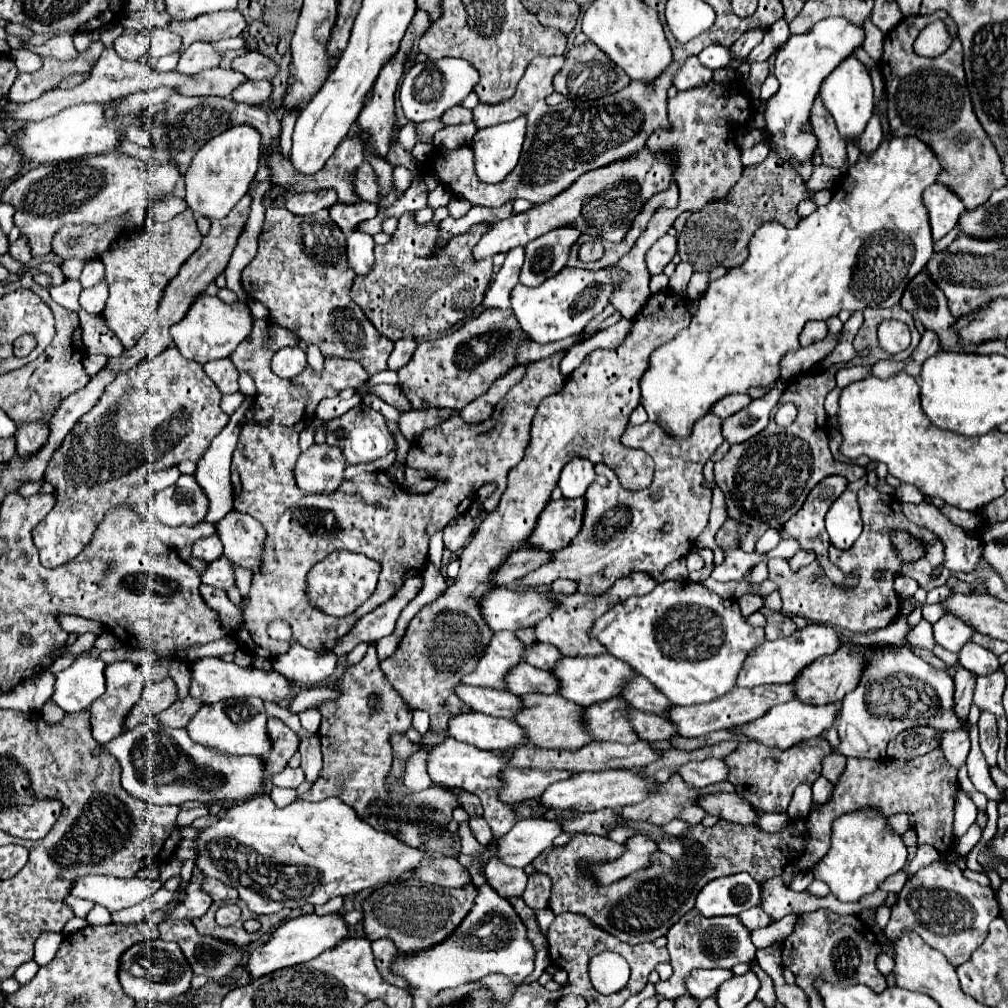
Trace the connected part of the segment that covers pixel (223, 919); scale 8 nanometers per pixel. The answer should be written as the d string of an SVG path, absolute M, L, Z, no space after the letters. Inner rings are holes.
M225 903L225 909L219 911L221 925L231 925L231 923L239 921L239 917L241 917L241 909L237 905L231 905L231 903Z

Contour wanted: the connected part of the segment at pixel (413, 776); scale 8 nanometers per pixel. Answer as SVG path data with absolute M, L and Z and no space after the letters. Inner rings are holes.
M421 749L417 755L408 759L403 781L407 793L421 792L433 784L425 767L425 759L427 749Z

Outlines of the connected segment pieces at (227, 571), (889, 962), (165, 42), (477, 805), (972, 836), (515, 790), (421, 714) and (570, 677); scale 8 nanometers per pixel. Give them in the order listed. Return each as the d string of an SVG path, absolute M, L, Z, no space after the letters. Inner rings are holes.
M227 557L223 559L217 559L209 565L209 569L205 573L201 573L201 581L211 585L211 587L219 587L219 589L235 589L237 587L237 581L235 581L235 571L233 571L233 565Z
M878 941L879 946L881 947L881 953L879 954L879 957L877 957L877 968L879 969L879 972L886 977L888 973L892 972L895 963L883 949L882 941Z
M155 27L155 29L141 29L139 33L145 33L149 37L149 57L165 57L181 49L179 35L167 29Z
M445 786L439 787L457 796L462 808L470 817L481 817L483 815L483 807L481 802L474 793L470 793L460 788L448 788Z
M974 823L961 839L955 844L955 852L961 857L966 857L975 847L982 836L981 829Z
M507 767L505 771L501 771L501 779L505 781L505 787L499 793L499 797L503 797L505 803L519 803L525 799L535 799L535 797L541 797L549 785L569 779L571 775L573 773L565 769L541 771L541 769Z
M415 711L415 713L413 713L413 727L415 727L421 735L425 735L425 733L429 731L429 715L427 715L425 711Z
M609 653L599 657L563 657L559 661L559 667L555 667L555 677L561 681L561 695L583 707L589 707L597 701L607 701L611 697L619 697L623 693L623 687L635 675L635 669Z

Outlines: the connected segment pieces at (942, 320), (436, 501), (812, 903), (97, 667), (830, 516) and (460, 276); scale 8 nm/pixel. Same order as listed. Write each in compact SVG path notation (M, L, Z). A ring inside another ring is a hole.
M927 269L911 279L899 303L913 315L913 319L919 319L927 329L939 335L941 347L945 351L961 351L957 345L957 335L951 331L955 317L949 313L947 297L931 279Z
M255 319L249 337L243 339L229 356L233 363L221 359L205 365L205 373L215 381L221 393L235 391L237 367L239 373L245 372L253 377L259 394L255 397L255 419L243 427L233 453L231 483L235 487L235 509L259 519L267 531L267 567L263 567L259 575L253 575L249 603L241 603L243 625L239 627L241 633L251 635L249 653L265 659L279 657L289 649L287 641L275 641L267 635L267 627L277 619L287 621L293 629L293 639L305 647L331 651L365 613L387 603L403 587L409 573L421 571L427 565L431 535L463 513L463 501L467 513L477 489L485 483L497 483L495 493L485 501L485 509L493 511L507 487L509 469L523 458L539 403L545 397L559 393L565 383L565 375L559 371L563 355L553 355L529 365L523 381L511 387L483 423L465 423L455 411L449 421L427 429L412 444L406 466L433 475L431 479L437 481L437 487L429 493L409 493L405 487L391 481L385 471L357 475L327 495L303 493L295 483L293 469L301 455L297 439L307 427L307 417L315 415L315 407L321 399L337 397L339 391L365 383L369 375L357 361L325 357L323 373L315 373L309 367L309 371L303 371L301 375L280 378L271 371L271 357L279 349L295 345L299 345L295 331L279 327L269 319ZM341 549L381 561L383 571L375 595L371 595L365 605L347 617L331 617L311 605L307 595L307 573L319 559Z
M777 877L773 879L767 879L763 885L761 885L761 893L763 893L763 905L761 909L765 913L769 913L773 919L781 919L789 913L803 913L803 911L813 911L813 909L819 909L819 907L827 907L839 915L857 915L861 909L865 907L879 907L887 893L885 891L877 891L875 895L867 895L867 899L863 899L863 903L839 903L833 895L827 895L827 897L813 897L813 895L807 895L805 891L801 893L795 893L791 891L783 881L779 881Z
M81 655L69 669L57 673L53 701L65 711L75 713L89 705L105 691L105 663L101 659Z
M849 489L843 491L841 497L835 499L833 505L829 507L825 515L825 523L831 543L839 549L849 549L861 535L861 527L863 527L857 495Z
M403 213L399 227L387 245L375 245L375 269L371 275L355 277L351 299L363 309L367 319L391 341L403 335L421 339L431 333L443 333L455 323L469 319L481 305L485 289L493 275L493 261L473 259L473 247L491 229L489 223L477 223L471 231L453 235L443 247L437 245L439 225L415 223L415 213Z

